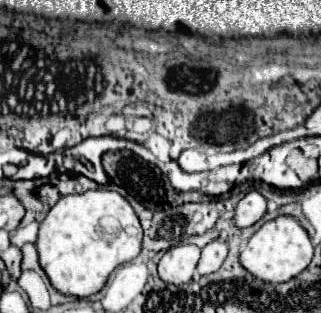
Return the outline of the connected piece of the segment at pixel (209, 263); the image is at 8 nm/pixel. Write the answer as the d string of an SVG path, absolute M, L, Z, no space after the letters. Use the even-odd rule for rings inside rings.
M218 238L212 240L212 242L208 242L202 248L202 256L200 256L200 262L198 262L198 272L200 274L212 274L212 272L216 272L222 266L226 254L228 254L228 244L226 242L222 242Z

